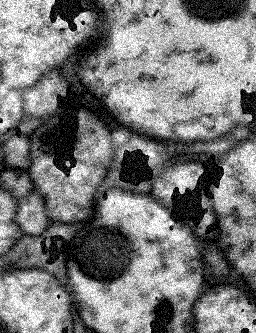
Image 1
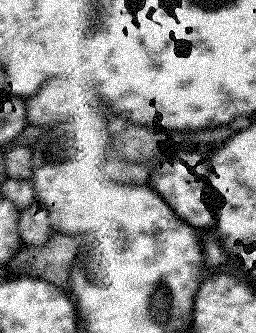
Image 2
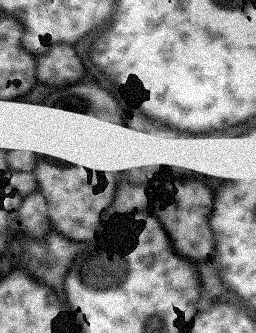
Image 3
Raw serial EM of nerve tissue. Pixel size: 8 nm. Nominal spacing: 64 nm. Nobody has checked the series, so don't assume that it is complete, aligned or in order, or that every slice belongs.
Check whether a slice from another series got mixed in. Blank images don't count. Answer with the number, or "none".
none

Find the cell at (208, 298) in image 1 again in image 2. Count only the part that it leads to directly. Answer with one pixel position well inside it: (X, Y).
(232, 323)

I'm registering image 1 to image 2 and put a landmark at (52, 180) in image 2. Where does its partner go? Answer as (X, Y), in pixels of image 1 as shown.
(49, 170)

